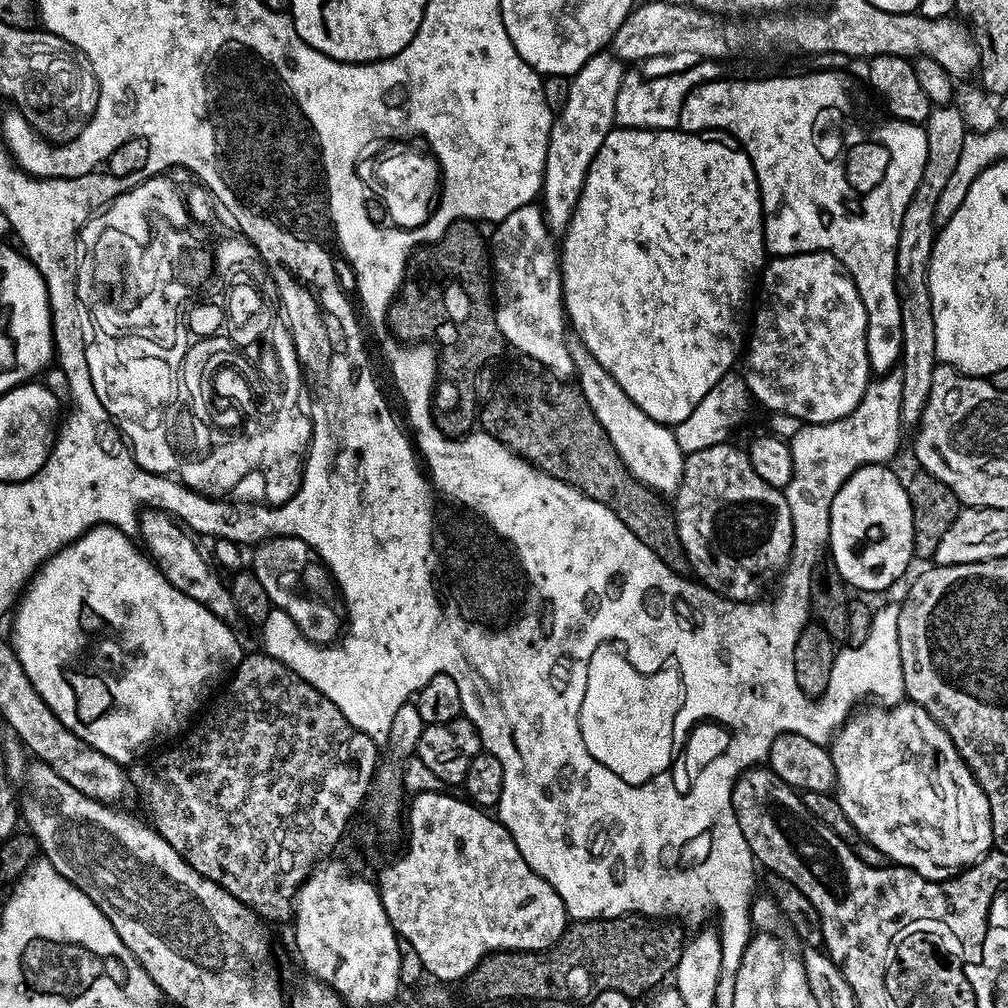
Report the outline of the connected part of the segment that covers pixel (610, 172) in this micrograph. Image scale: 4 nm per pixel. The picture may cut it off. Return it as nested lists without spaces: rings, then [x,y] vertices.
[[[613,127],[606,134],[598,154],[588,167],[584,185],[596,186],[596,194],[662,194],[664,190],[664,234],[648,234],[648,250],[628,250],[628,304],[576,304],[576,288],[562,288],[562,299],[567,323],[580,335],[584,348],[601,364],[603,371],[626,390],[626,394],[638,407],[646,410],[650,418],[674,426],[690,415],[690,410],[710,394],[710,390],[723,376],[733,371],[736,355],[741,355],[746,344],[744,315],[748,312],[748,295],[752,292],[752,279],[766,263],[764,246],[764,207],[760,201],[760,183],[754,174],[754,166],[743,148],[735,143],[723,144],[711,140],[711,135],[699,132],[682,132],[676,128],[622,128]]]

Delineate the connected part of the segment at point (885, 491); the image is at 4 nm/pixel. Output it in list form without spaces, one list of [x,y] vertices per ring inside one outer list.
[[[887,463],[867,464],[850,478],[834,494],[834,502],[830,510],[830,530],[826,541],[826,548],[832,551],[831,567],[838,570],[838,574],[844,579],[849,589],[857,588],[860,592],[884,592],[895,580],[904,576],[908,563],[914,560],[912,539],[914,538],[914,526],[912,525],[912,511],[910,510],[910,498],[905,481],[899,480],[888,469]]]

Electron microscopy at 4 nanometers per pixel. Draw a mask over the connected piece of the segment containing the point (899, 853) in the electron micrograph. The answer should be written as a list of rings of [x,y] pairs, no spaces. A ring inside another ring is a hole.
[[[901,702],[891,706],[872,706],[876,708],[868,708],[865,712],[860,712],[861,710],[856,710],[849,715],[848,719],[836,729],[831,741],[830,741],[830,751],[832,753],[832,766],[834,768],[834,774],[836,775],[836,780],[834,783],[834,795],[836,800],[841,804],[842,810],[845,811],[846,817],[849,818],[853,826],[856,827],[857,831],[868,840],[869,843],[873,844],[884,854],[893,865],[902,868],[911,868],[912,871],[917,872],[920,876],[924,876],[926,879],[930,880],[948,880],[953,876],[959,876],[959,874],[971,867],[972,864],[976,864],[985,853],[993,847],[992,843],[992,815],[990,814],[990,806],[988,805],[988,799],[986,794],[982,793],[980,796],[966,796],[968,792],[962,790],[962,786],[972,786],[975,779],[972,774],[966,774],[966,765],[962,765],[960,770],[956,770],[956,760],[946,760],[946,758],[936,758],[936,756],[960,756],[958,750],[954,746],[951,738],[944,731],[942,731],[935,722],[930,722],[930,728],[926,728],[926,724],[920,724],[920,728],[914,726],[914,732],[912,734],[912,724],[914,724],[914,718],[912,714],[917,712],[914,710],[914,703],[911,702]],[[904,718],[908,720],[910,724],[910,732],[904,734]],[[936,760],[940,766],[940,770],[936,770]]]

